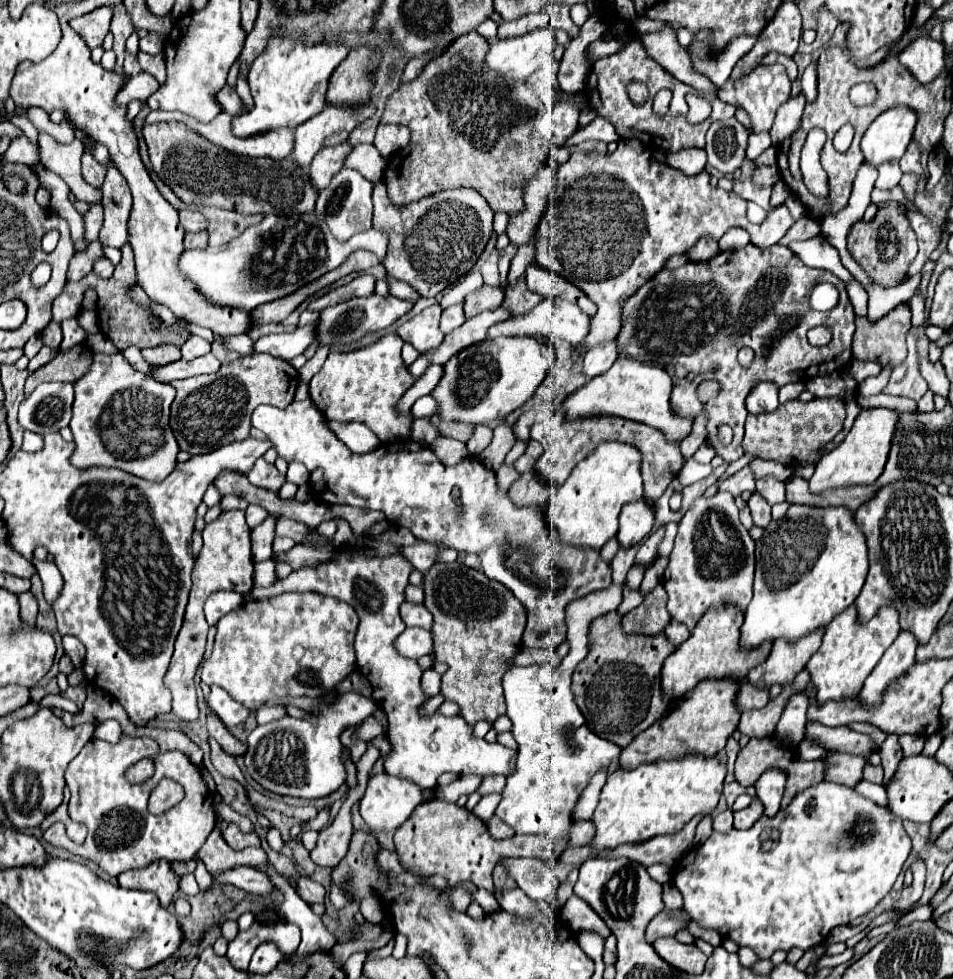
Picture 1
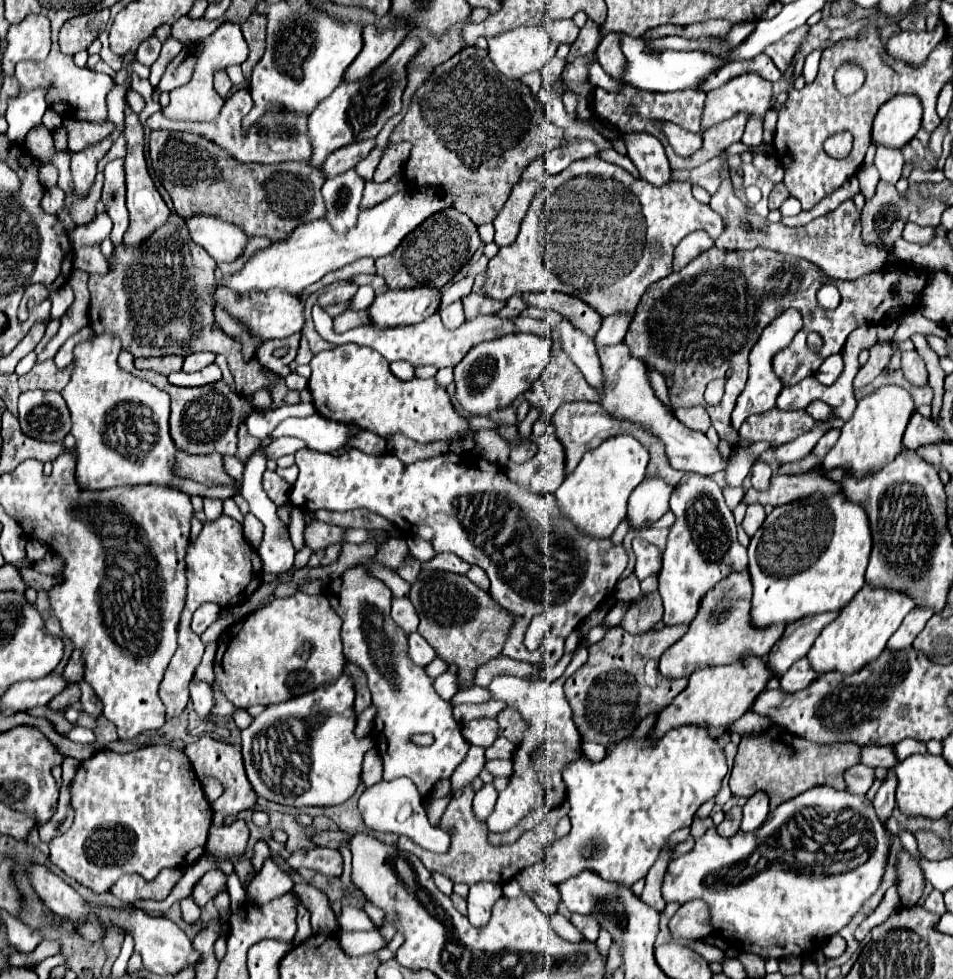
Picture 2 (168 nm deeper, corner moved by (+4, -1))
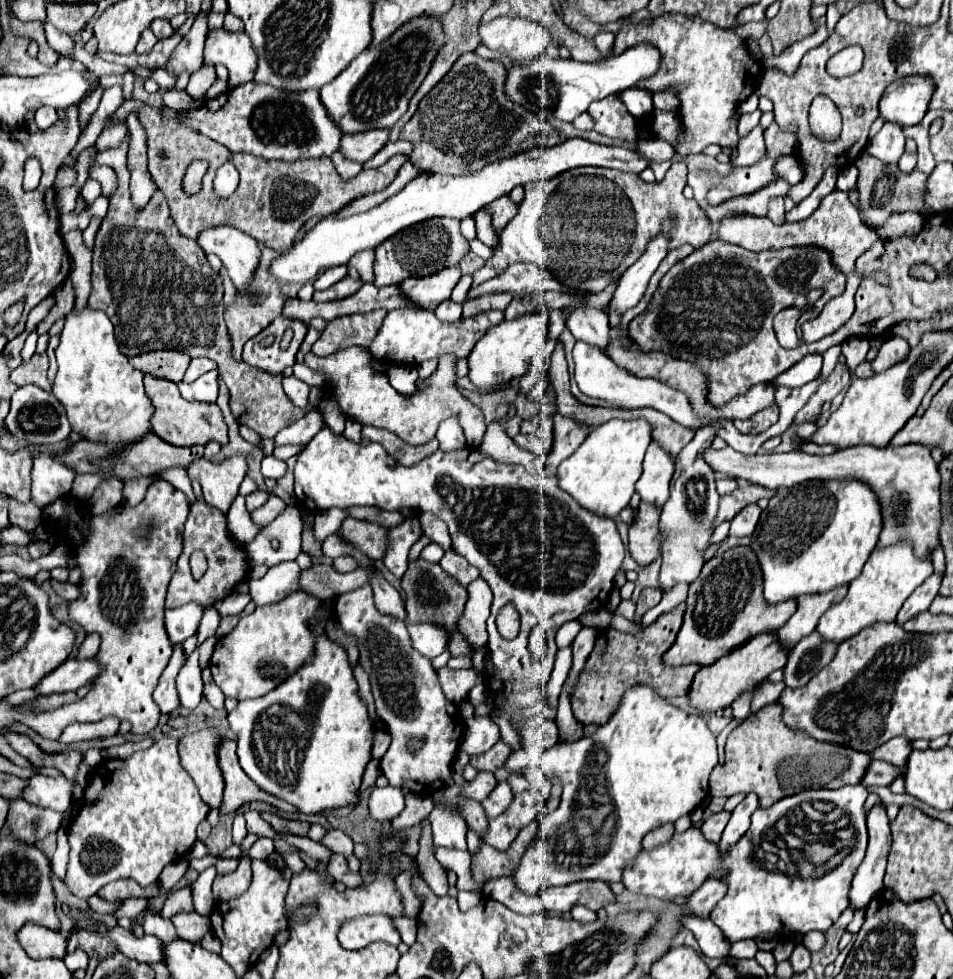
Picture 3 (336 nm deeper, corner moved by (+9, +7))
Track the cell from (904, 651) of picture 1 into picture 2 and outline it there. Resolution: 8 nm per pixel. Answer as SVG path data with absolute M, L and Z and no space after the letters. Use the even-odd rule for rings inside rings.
M913 609L901 623L901 627L891 635L887 649L889 651L901 651L913 645L915 637L919 635L919 631L925 627L925 623L931 619L933 611L929 609Z

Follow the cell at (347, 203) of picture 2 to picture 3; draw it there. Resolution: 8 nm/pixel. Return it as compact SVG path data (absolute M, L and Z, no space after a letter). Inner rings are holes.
M336 151L332 155L332 163L334 163L334 167L336 167L336 171L340 173L342 179L352 179L352 177L356 177L362 171L362 163L346 159L340 151Z

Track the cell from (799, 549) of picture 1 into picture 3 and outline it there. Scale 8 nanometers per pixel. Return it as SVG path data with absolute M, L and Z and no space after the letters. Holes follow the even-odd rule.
M858 479L840 481L806 481L794 487L778 489L762 511L760 523L752 533L750 547L760 559L764 571L764 597L768 603L780 603L808 593L824 593L840 585L848 585L860 573L874 551L882 531L880 503L874 491Z

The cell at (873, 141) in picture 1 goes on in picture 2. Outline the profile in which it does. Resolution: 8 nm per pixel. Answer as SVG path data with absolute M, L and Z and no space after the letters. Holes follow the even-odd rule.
M897 95L889 99L875 115L871 143L875 147L903 149L921 125L921 103L915 95Z

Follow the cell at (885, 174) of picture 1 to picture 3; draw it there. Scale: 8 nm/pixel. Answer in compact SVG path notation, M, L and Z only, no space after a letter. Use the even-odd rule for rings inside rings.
M884 123L884 127L868 141L868 153L884 163L898 163L904 153L904 133L898 123Z

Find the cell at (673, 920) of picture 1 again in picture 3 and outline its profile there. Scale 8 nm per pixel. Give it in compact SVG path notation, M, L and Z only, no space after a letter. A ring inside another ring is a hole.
M708 879L700 889L696 889L690 899L688 907L698 917L708 917L714 905L726 895L726 883L722 879Z

